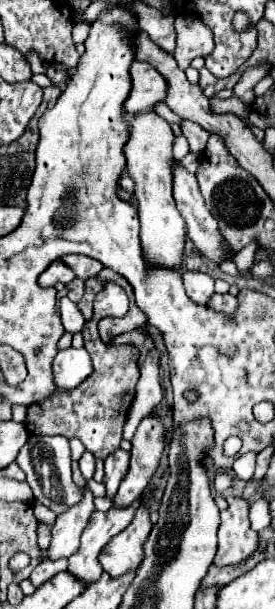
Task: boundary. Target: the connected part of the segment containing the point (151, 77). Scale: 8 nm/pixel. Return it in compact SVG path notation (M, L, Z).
M135 61L131 67L131 79L133 89L131 95L127 97L127 103L123 105L123 109L129 115L145 113L165 99L167 81L155 67L151 67L151 63Z

